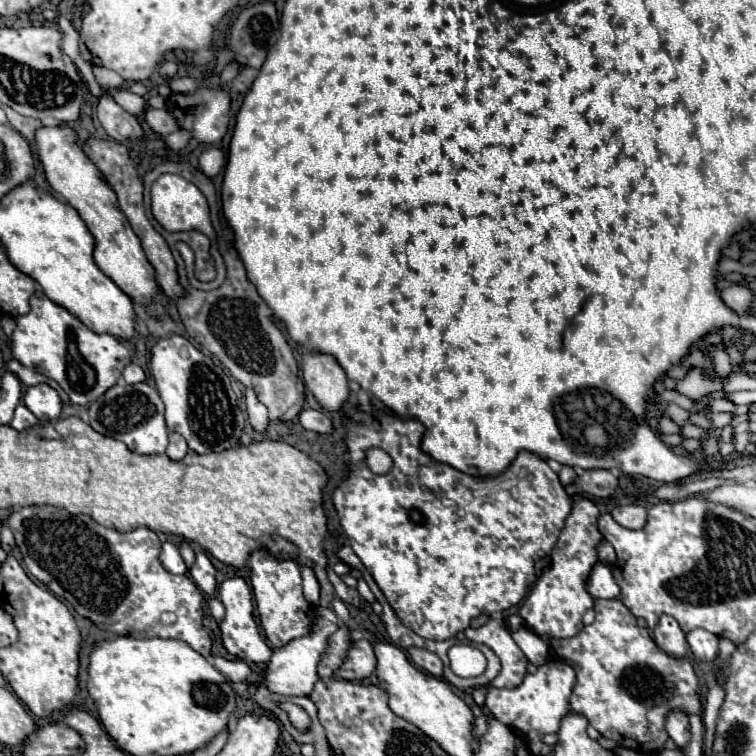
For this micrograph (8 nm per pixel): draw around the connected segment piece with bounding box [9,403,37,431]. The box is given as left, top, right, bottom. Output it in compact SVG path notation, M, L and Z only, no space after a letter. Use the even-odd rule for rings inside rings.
M19 403L9 425L11 425L13 429L17 429L17 431L23 431L23 429L27 429L27 427L33 427L35 423L37 423L37 417L33 417L33 413L31 413L23 403Z

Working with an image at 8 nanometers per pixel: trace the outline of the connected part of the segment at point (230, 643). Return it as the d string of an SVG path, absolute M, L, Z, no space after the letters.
M229 577L219 585L219 599L225 605L225 617L219 623L221 629L221 641L225 645L225 649L243 659L243 661L269 661L271 657L271 649L267 647L267 643L263 641L263 637L259 635L257 623L253 619L253 597L251 591L247 587L247 583L241 577Z

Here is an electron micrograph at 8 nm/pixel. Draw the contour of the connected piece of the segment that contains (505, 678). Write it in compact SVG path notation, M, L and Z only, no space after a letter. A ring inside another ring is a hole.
M491 617L479 629L473 629L473 627L465 629L465 637L475 643L483 643L483 645L491 647L495 651L495 655L499 657L501 671L491 681L493 687L517 687L523 681L529 661L521 653L521 649L517 647L517 643L509 635L509 631L501 627L499 617Z

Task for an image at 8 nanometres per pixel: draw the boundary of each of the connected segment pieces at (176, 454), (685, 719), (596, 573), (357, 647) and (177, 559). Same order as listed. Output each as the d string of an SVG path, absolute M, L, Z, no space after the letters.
M171 433L169 435L169 447L167 447L167 455L173 459L173 461L179 461L187 455L189 447L185 445L185 439L179 435L179 433Z
M673 709L669 711L667 715L667 721L665 721L665 729L669 733L669 737L679 745L679 747L685 747L691 739L691 731L689 731L689 715L681 709Z
M597 563L593 565L591 573L589 573L589 581L587 581L587 589L589 593L597 599L613 599L619 597L619 585L615 583L611 569L607 563Z
M359 639L351 643L343 665L337 669L337 677L347 681L367 679L375 671L375 653L369 639Z
M163 541L163 547L161 547L161 563L163 567L169 571L169 573L187 573L187 565L177 549L177 545L173 545L171 541Z

